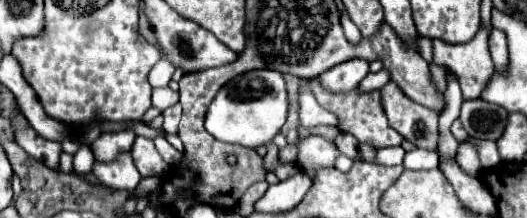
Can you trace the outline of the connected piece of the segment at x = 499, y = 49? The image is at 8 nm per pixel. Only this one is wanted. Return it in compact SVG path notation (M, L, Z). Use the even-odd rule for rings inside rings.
M490 29L490 37L488 37L488 47L490 47L490 55L492 61L496 65L496 71L504 71L508 65L508 51L506 51L506 37L500 29Z

